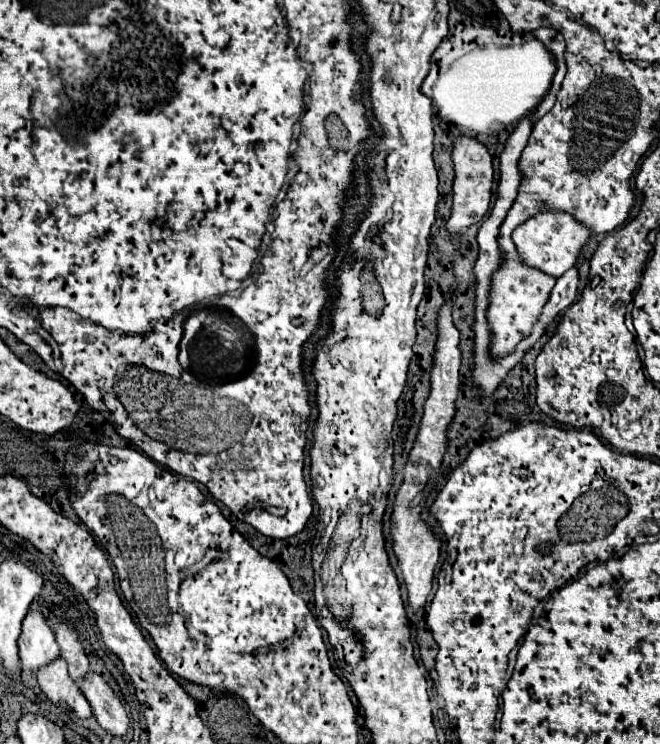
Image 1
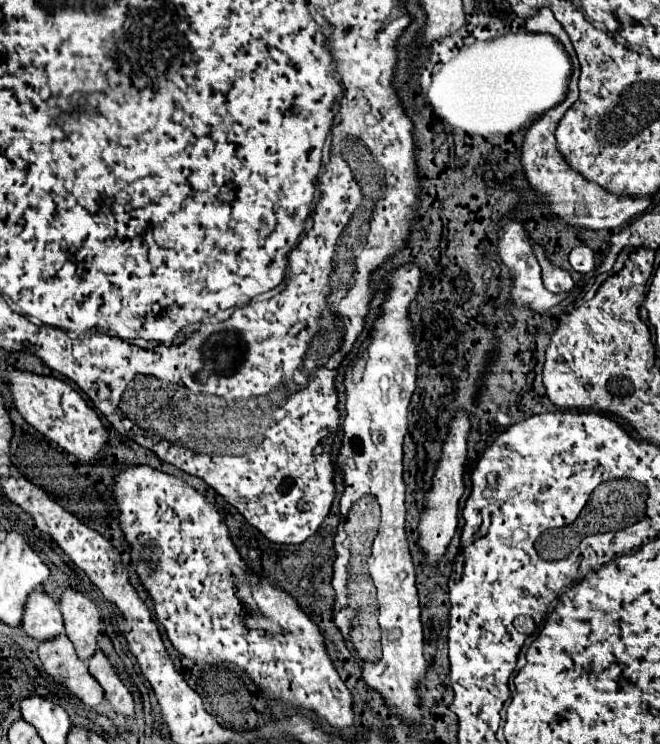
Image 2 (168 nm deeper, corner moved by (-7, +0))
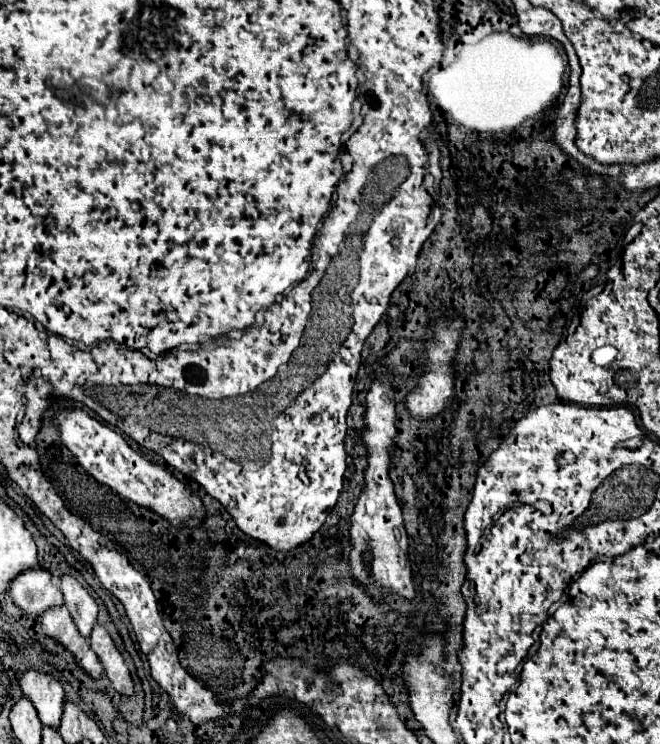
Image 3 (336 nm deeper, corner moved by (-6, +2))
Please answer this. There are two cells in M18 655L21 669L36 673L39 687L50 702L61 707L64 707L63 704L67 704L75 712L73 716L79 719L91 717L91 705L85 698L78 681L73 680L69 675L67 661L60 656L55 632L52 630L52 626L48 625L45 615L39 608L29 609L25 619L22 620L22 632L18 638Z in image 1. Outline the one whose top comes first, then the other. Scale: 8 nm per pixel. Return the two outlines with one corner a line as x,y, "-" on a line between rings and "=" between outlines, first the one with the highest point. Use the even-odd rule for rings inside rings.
39,608
28,610
22,620
22,632
18,638
18,655
21,669
37,673
39,668
60,655
55,632
48,625
=
62,656
54,658
36,673
41,691
55,705
67,704
73,710
73,716
87,719
92,715
91,705
85,698
78,681
73,680
68,672
68,664

